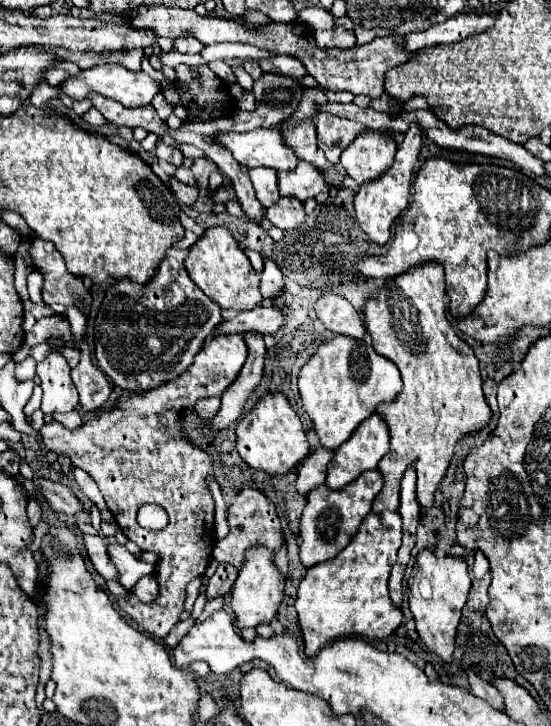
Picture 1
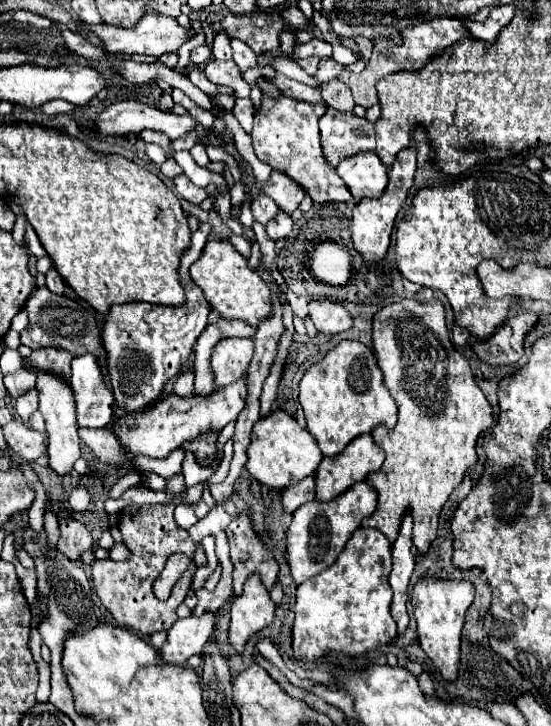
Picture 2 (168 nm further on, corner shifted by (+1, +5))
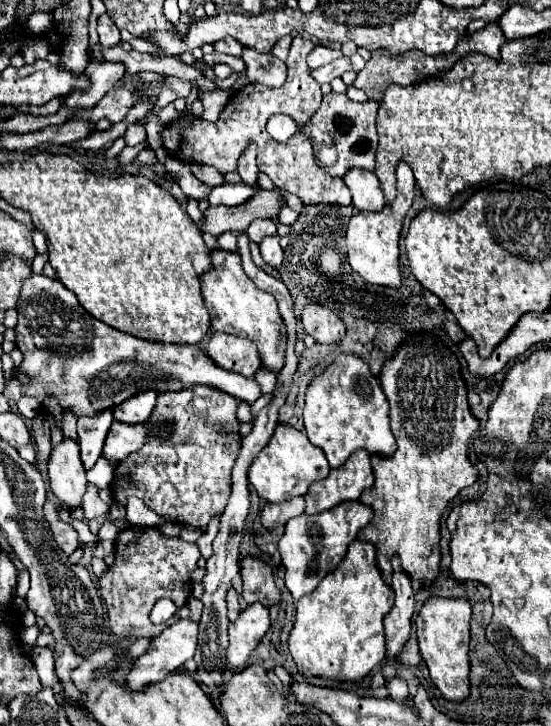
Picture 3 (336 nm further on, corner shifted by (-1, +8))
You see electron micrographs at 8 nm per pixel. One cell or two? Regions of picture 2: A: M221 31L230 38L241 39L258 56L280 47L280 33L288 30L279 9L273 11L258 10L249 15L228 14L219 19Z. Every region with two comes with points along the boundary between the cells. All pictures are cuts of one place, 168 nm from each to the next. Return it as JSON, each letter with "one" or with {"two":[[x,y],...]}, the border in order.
{"A":"one"}

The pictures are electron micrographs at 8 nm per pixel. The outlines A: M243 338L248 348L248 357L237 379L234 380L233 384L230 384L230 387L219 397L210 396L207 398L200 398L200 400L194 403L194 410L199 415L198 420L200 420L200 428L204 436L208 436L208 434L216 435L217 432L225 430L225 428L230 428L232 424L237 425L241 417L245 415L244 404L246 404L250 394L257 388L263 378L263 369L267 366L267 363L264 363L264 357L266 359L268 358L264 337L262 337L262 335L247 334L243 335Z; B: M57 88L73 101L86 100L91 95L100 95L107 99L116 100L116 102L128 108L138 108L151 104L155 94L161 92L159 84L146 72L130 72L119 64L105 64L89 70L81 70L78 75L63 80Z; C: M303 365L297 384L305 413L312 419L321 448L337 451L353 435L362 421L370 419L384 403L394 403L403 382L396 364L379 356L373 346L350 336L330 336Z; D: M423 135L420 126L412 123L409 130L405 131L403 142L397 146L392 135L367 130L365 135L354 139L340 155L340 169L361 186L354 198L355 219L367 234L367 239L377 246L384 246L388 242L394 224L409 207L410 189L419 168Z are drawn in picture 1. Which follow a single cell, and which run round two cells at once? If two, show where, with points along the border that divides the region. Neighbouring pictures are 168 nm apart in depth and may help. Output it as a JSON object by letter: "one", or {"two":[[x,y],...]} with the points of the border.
{"A":{"two":[[219,396],[218,407],[214,414],[208,418],[199,417]]},"B":"one","C":"one","D":{"two":[[397,146],[393,162],[389,168],[379,178],[366,182],[361,186]]}}

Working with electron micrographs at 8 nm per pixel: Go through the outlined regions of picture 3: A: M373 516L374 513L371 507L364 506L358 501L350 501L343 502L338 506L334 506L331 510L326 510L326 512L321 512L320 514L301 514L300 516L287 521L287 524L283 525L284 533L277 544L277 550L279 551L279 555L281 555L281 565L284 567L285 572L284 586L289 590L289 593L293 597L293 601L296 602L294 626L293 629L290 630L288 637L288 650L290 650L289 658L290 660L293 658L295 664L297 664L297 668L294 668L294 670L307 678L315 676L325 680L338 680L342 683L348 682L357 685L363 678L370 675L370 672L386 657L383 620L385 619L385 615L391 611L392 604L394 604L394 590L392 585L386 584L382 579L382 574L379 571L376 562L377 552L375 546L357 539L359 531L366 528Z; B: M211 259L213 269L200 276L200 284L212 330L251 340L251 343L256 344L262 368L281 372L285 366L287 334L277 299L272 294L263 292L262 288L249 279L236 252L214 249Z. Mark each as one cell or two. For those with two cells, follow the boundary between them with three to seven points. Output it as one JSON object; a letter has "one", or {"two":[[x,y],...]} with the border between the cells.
{"A":{"two":[[356,539],[347,547],[338,565],[296,603]]},"B":"one"}

